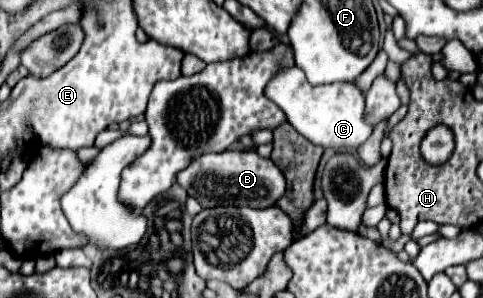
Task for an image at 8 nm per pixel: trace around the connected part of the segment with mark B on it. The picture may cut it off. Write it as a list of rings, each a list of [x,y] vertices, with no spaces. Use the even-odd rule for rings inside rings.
[[[226,150],[218,154],[206,154],[196,158],[182,174],[178,174],[178,184],[200,202],[202,208],[214,206],[250,206],[268,208],[286,194],[284,174],[274,166],[270,158],[258,156],[254,150]]]

